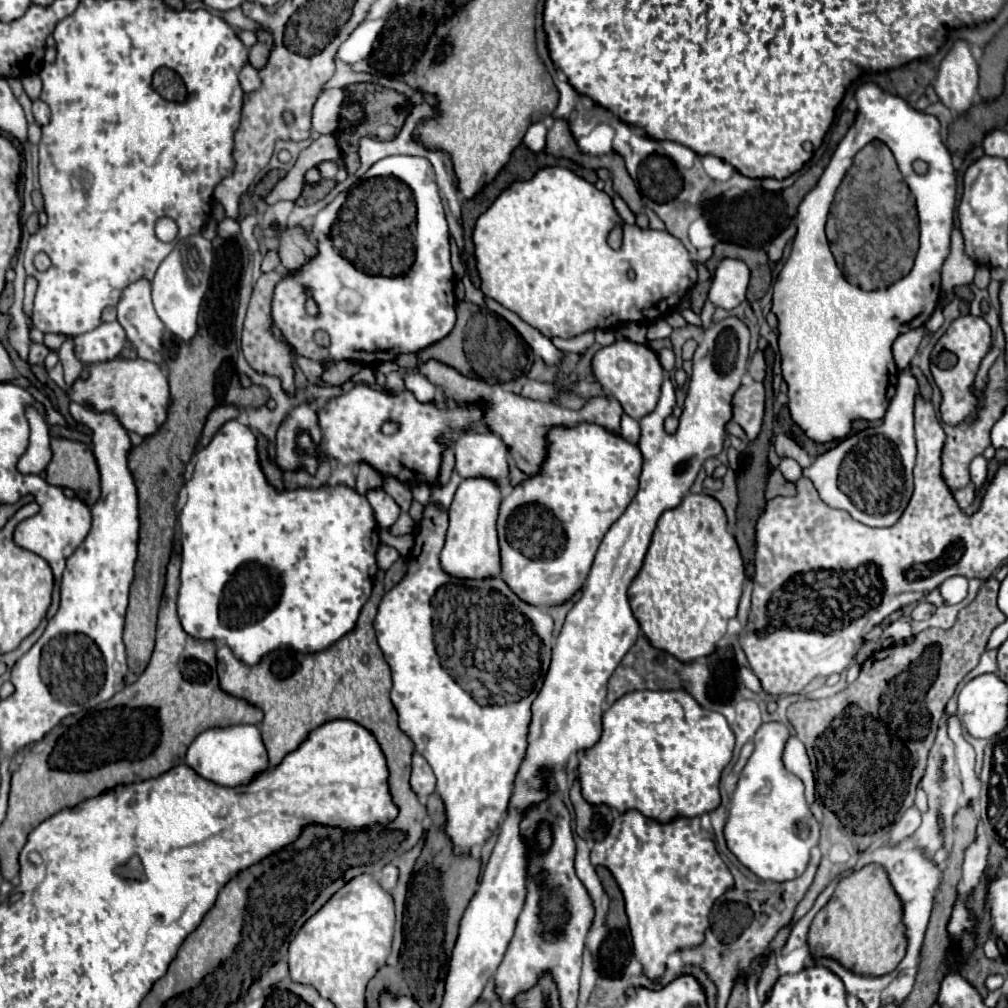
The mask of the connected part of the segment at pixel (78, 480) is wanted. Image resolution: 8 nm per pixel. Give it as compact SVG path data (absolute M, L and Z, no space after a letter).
M53 438L51 450L53 458L47 466L47 482L73 490L81 502L93 506L101 494L93 450L83 442L67 438Z

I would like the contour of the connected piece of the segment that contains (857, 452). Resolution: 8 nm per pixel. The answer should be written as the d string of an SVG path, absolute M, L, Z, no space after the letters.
M901 372L895 387L895 396L889 402L881 426L847 436L833 450L821 454L811 466L803 468L803 476L815 484L825 504L847 510L855 520L877 528L895 524L913 494L913 466L917 454L913 438L913 404L917 380L911 372Z

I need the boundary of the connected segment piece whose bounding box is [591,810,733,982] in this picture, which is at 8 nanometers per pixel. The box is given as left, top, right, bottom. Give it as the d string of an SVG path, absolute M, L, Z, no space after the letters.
M627 810L613 820L607 836L595 844L591 850L591 862L595 866L607 866L615 876L625 896L635 956L643 964L645 974L655 982L665 972L665 960L673 950L691 948L703 942L711 906L733 884L729 868L717 854L711 836L701 828L699 818L675 818L671 824L659 824L645 818L639 810Z

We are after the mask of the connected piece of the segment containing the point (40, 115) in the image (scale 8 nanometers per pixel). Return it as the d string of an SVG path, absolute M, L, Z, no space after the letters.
M35 100L35 102L33 102L33 116L35 116L35 122L37 122L39 126L49 124L49 118L51 118L49 106L47 106L43 100Z

